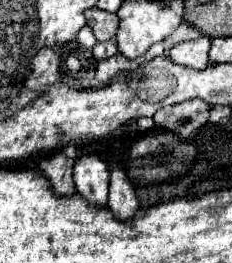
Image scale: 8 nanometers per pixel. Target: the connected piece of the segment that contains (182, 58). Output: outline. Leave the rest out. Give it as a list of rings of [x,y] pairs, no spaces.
[[[199,37],[199,39],[183,41],[183,43],[179,43],[179,45],[175,45],[171,49],[169,59],[173,63],[179,63],[179,65],[185,65],[185,67],[205,69],[209,65],[209,61],[207,61],[209,47],[211,47],[209,37]]]

